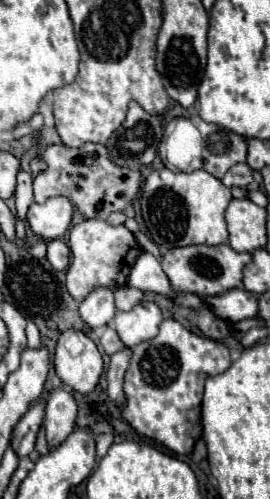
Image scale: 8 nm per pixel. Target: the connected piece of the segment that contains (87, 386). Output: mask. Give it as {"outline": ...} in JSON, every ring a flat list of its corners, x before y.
{"outline":[[63,331,55,349,55,371,73,391,89,393,95,389,103,371,103,359,95,343,83,331]]}

